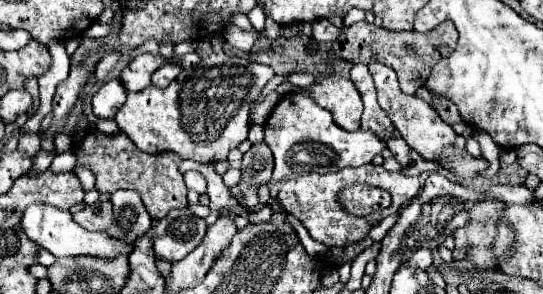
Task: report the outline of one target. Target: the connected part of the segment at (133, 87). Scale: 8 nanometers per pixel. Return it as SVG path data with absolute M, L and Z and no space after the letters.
M139 54L137 58L133 58L127 66L127 70L121 72L121 82L125 84L125 88L129 92L139 92L143 88L147 88L151 84L151 76L157 68L161 68L163 64L167 64L167 60L163 56L155 56L155 54Z

